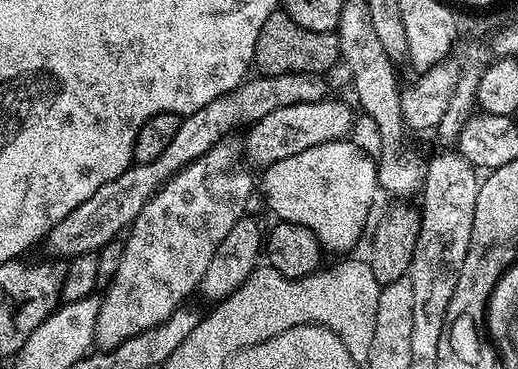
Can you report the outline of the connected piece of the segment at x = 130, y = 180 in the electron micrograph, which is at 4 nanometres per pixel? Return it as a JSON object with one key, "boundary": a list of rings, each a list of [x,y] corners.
{"boundary":[[[289,72],[280,76],[258,74],[255,77],[255,80],[243,80],[240,86],[236,86],[228,94],[217,96],[215,100],[208,102],[208,106],[196,110],[191,116],[183,116],[180,130],[176,130],[168,150],[164,150],[164,154],[160,154],[156,162],[134,164],[126,168],[124,174],[112,178],[112,182],[104,182],[104,186],[100,186],[100,190],[96,190],[92,198],[80,202],[80,206],[76,206],[76,210],[72,210],[68,218],[60,218],[60,222],[56,222],[56,226],[52,226],[52,230],[46,235],[45,243],[50,244],[54,251],[51,253],[58,258],[98,253],[108,242],[119,239],[130,228],[145,204],[167,180],[173,179],[182,168],[229,137],[234,132],[233,128],[240,124],[254,124],[264,118],[264,114],[272,114],[272,110],[280,110],[283,106],[320,102],[328,96],[327,77],[316,72]]]}

